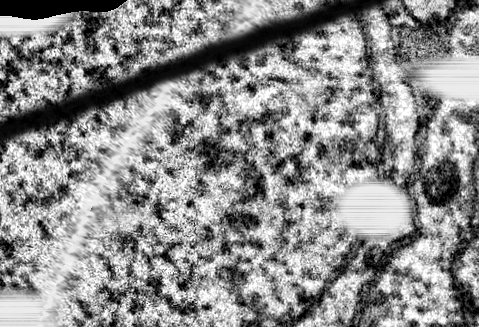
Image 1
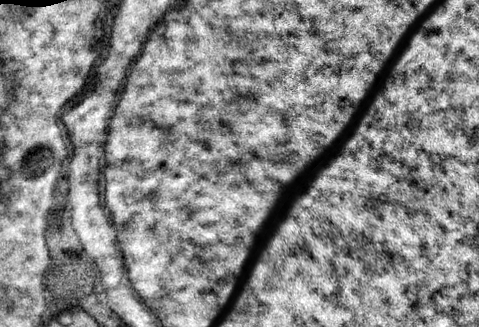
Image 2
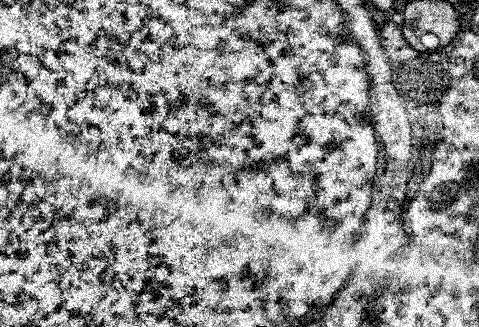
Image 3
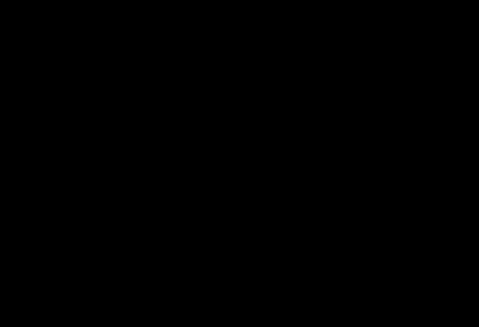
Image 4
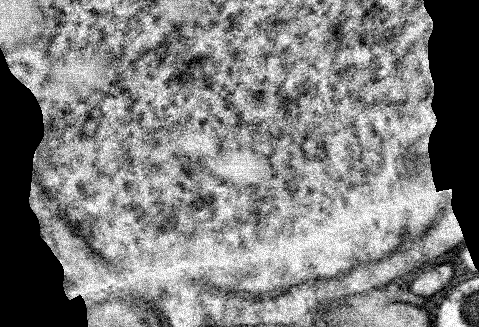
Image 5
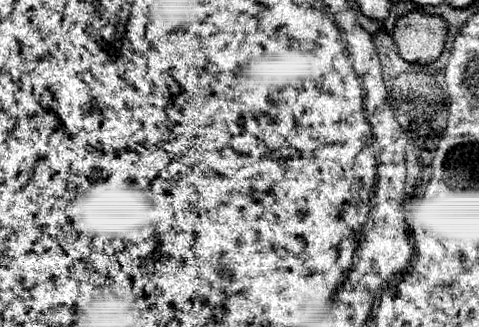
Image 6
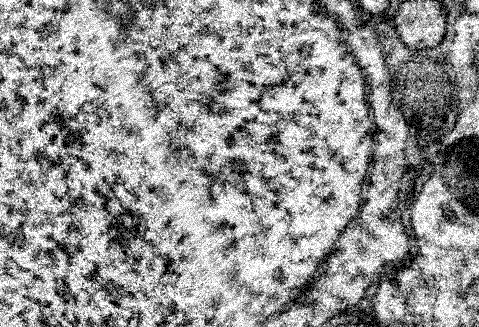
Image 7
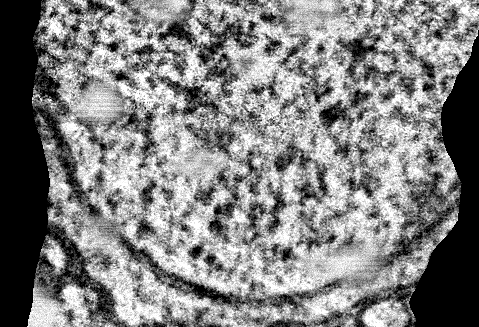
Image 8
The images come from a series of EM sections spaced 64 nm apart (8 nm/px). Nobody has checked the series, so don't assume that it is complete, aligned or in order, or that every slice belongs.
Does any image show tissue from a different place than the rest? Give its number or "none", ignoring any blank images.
none

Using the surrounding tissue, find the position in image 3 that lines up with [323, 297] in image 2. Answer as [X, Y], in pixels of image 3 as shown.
[159, 16]

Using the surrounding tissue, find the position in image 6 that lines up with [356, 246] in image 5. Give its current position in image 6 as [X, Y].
[334, 67]

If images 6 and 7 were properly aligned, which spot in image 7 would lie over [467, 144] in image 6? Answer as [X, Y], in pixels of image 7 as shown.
[471, 140]

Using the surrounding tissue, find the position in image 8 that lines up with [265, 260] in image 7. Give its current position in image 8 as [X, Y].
[133, 184]

